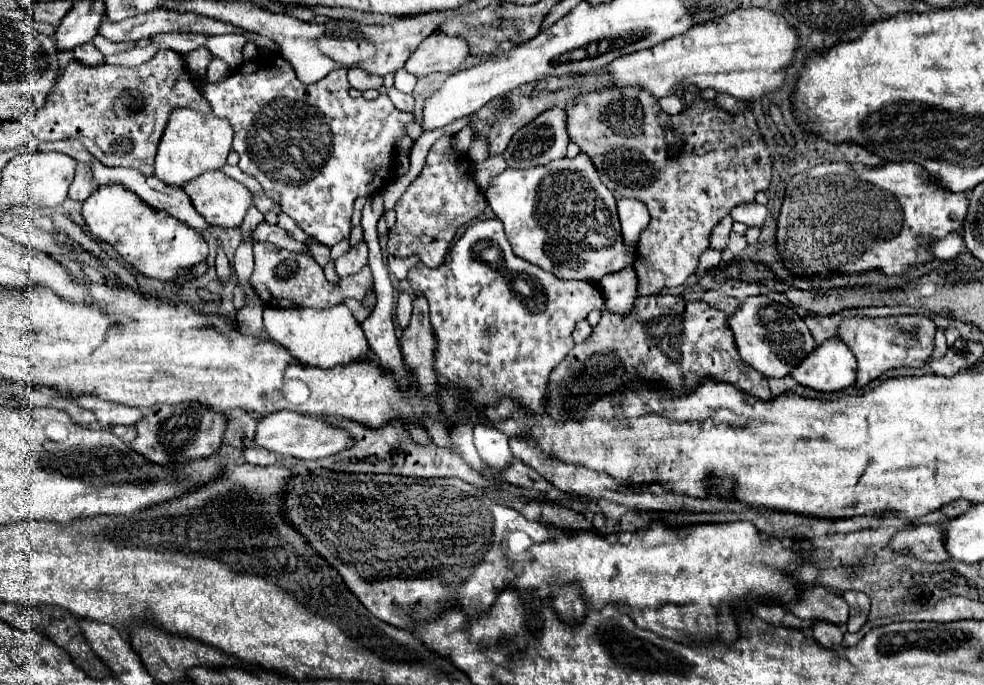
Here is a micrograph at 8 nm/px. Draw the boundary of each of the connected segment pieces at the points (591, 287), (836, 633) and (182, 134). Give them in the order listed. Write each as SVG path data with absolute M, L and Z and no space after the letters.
M487 218L487 220L479 220L475 224L471 224L465 234L451 246L447 258L445 258L445 264L441 264L439 268L427 268L425 264L417 264L415 268L411 268L409 272L409 282L415 290L415 294L423 294L427 300L429 300L429 314L431 314L431 326L437 334L437 340L439 340L439 348L437 348L437 358L435 358L435 370L439 376L447 378L449 382L455 382L457 386L463 386L469 390L469 394L477 400L477 402L487 402L487 404L493 404L497 402L499 396L509 396L509 398L515 398L519 404L531 408L531 410L537 410L539 404L541 404L541 398L545 396L547 392L547 380L549 380L549 374L555 370L555 366L569 354L569 350L575 346L573 342L573 328L577 322L585 320L587 314L591 310L603 310L605 308L605 302L603 302L603 296L599 292L599 288L591 282L583 282L583 280L559 280L555 274L551 272L545 272L543 268L519 258L513 250L511 250L511 244L505 236L505 230L503 230L503 224L499 218Z
M815 622L813 624L813 638L817 640L817 644L821 644L823 648L841 648L841 642L843 642L843 632L835 626L835 624L829 624L829 622Z
M181 108L171 116L159 142L159 150L155 156L155 176L169 186L183 188L189 180L201 176L203 172L221 170L231 150L231 140L233 128L229 128L229 122L213 114L199 114Z

